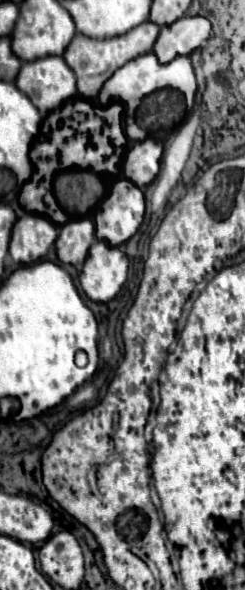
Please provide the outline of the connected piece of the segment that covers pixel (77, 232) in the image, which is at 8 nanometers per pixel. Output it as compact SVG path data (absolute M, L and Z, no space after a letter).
M74 219L62 225L56 249L58 249L58 259L62 263L84 263L88 249L94 241L94 223L90 219Z

